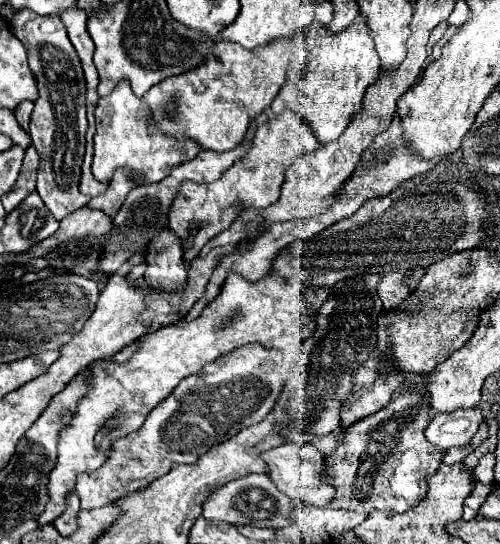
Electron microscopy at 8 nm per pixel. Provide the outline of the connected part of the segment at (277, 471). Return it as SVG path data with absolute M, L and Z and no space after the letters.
M283 444L277 448L271 448L261 454L261 458L267 464L267 476L273 480L273 484L289 496L297 508L303 506L325 506L329 498L333 498L333 488L323 484L323 454L311 446L311 444Z

